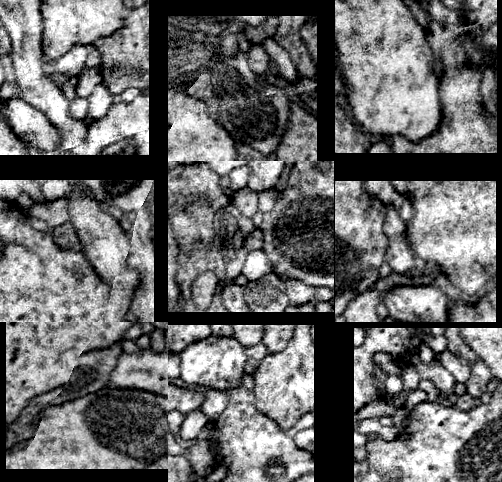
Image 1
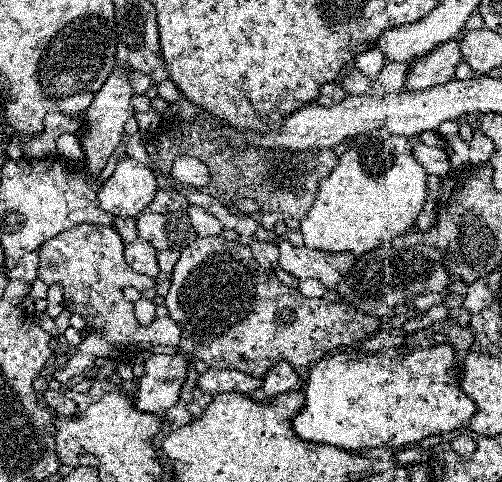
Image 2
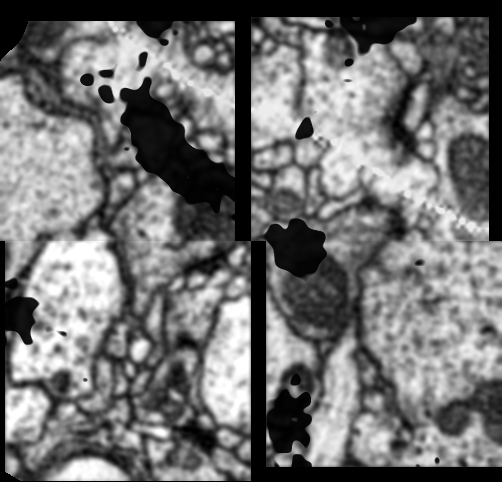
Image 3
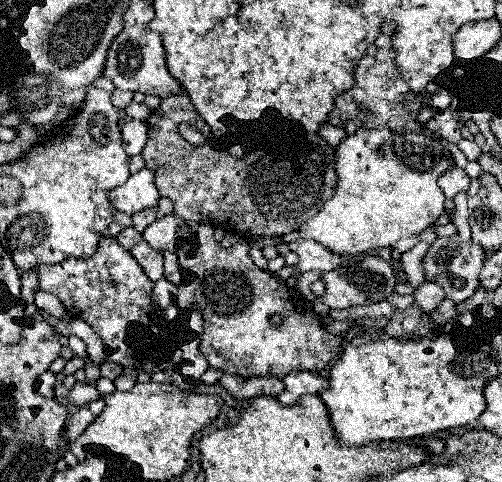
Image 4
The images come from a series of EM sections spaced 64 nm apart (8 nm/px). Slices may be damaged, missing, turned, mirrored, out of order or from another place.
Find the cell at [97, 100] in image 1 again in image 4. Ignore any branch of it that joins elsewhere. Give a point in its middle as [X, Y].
[455, 181]

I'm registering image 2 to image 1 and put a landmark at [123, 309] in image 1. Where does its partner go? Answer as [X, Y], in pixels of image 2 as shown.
[216, 107]

